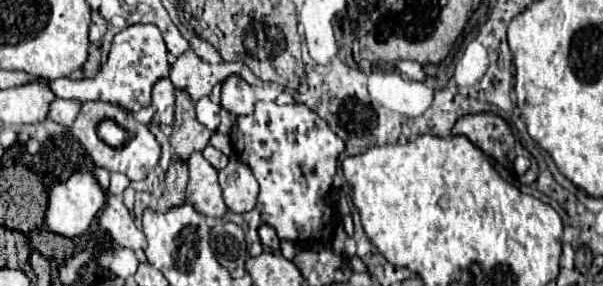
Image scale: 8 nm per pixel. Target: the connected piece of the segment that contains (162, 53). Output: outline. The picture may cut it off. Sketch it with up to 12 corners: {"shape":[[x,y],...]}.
{"shape":[[154,25],[120,31],[94,79],[46,79],[60,99],[136,113],[168,77]]}

